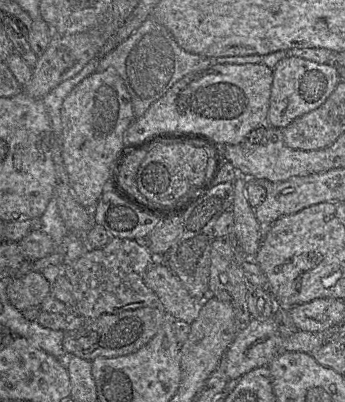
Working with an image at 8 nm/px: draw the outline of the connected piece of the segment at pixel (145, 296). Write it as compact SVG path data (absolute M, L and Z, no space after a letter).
M114 237L102 248L89 248L78 260L63 267L69 279L77 303L77 314L97 318L102 314L117 314L142 307L161 308L156 293L144 283L144 275L157 258L150 252L144 240Z

